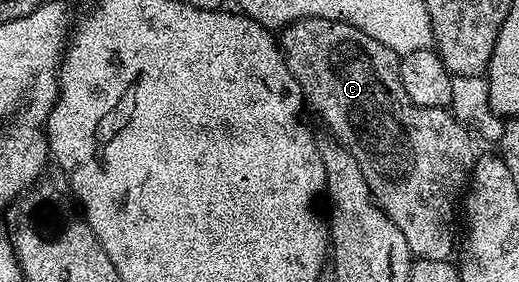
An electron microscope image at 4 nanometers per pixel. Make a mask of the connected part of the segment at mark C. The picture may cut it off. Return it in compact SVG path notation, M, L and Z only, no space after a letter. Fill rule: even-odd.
M327 18L297 20L280 29L279 43L282 52L285 53L285 61L295 78L295 82L299 82L301 95L308 111L310 108L325 123L325 128L329 131L326 133L337 143L343 145L351 154L351 158L355 158L355 162L359 164L359 170L363 172L363 178L367 180L367 186L371 190L373 199L387 214L387 218L391 218L391 222L395 222L395 226L399 226L399 231L403 233L403 238L407 238L407 246L413 251L414 257L417 260L449 260L452 257L452 252L453 255L455 252L453 223L456 220L458 223L459 220L459 197L466 191L469 176L473 173L475 151L473 152L474 137L471 135L470 129L462 124L449 108L415 106L411 102L411 98L407 98L407 90L403 90L403 82L399 78L401 61L397 53L387 50L382 44L375 42L375 38L367 38L367 34L363 34L363 30L355 30L355 26L351 26L347 22L328 20Z

